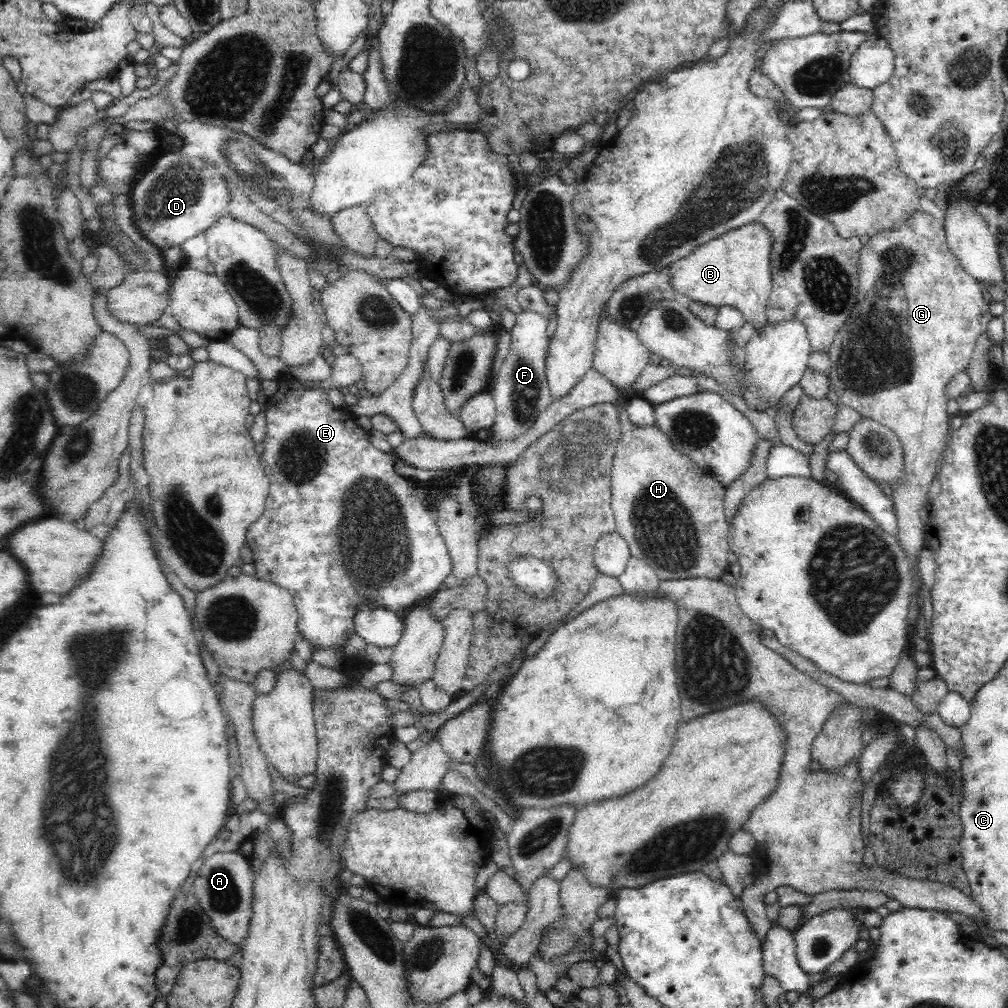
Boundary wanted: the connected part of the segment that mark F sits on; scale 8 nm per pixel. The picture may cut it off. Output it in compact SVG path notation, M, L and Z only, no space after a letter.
M520 311L516 315L516 322L511 330L509 352L496 378L491 379L494 388L489 393L496 405L496 416L492 426L494 436L488 440L491 446L512 442L518 436L524 436L551 403L551 389L548 388L545 369L550 340L546 334L546 326L548 317L534 311Z

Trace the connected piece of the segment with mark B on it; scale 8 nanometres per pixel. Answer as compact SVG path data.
M757 221L750 222L695 248L688 256L669 265L665 272L669 275L673 291L684 301L740 309L748 324L755 328L755 334L761 334L768 323L766 304L772 288L771 244L772 237L768 232Z

